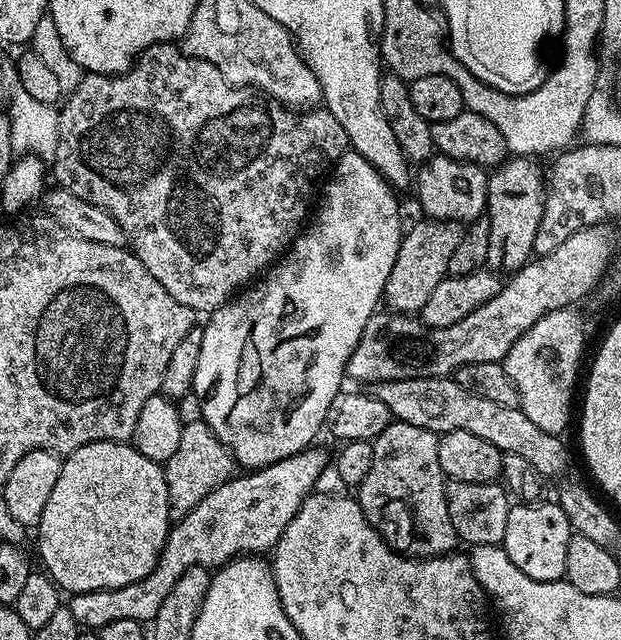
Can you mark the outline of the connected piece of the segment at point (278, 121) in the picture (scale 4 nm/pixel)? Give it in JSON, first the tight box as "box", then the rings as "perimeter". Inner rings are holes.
{"box":[53,42,348,312],"perimeter":[[[162,42],[143,51],[130,70],[123,74],[84,73],[76,90],[66,95],[59,110],[59,139],[53,165],[55,178],[59,181],[56,183],[62,189],[73,192],[73,196],[81,196],[81,200],[89,200],[89,204],[97,204],[97,208],[105,208],[105,212],[109,212],[109,216],[121,224],[130,249],[141,260],[141,264],[153,272],[157,284],[161,284],[161,288],[165,288],[173,300],[177,300],[177,304],[185,304],[196,312],[210,312],[231,301],[286,254],[288,246],[299,237],[308,221],[321,179],[348,149],[345,128],[341,128],[337,116],[325,108],[296,112],[262,90],[229,84],[229,80],[225,80],[225,76],[221,76],[213,64],[189,56],[175,42]]]}

